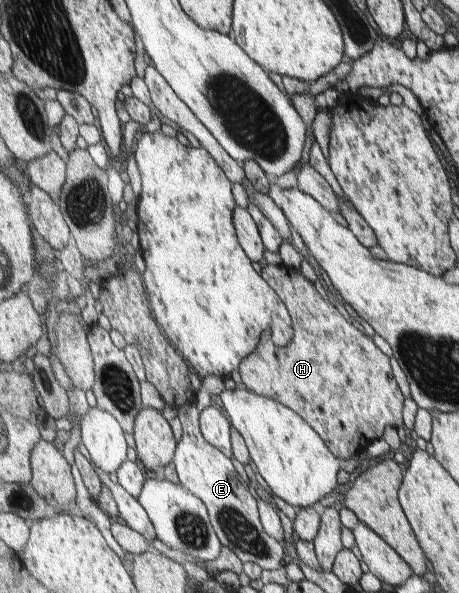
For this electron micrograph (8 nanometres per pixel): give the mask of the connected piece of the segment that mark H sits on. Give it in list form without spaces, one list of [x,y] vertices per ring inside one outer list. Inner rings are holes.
[[[268,264],[261,273],[287,305],[295,322],[296,334],[288,347],[277,346],[272,337],[263,338],[257,350],[240,364],[239,372],[244,386],[258,395],[281,401],[298,412],[343,460],[365,452],[374,440],[383,439],[387,428],[401,426],[406,396],[394,375],[392,358],[355,324],[351,324],[341,314],[343,310],[340,307],[339,312],[337,308],[333,308],[331,302],[337,300],[327,301],[321,298],[315,284],[309,282],[299,270],[282,264]]]

